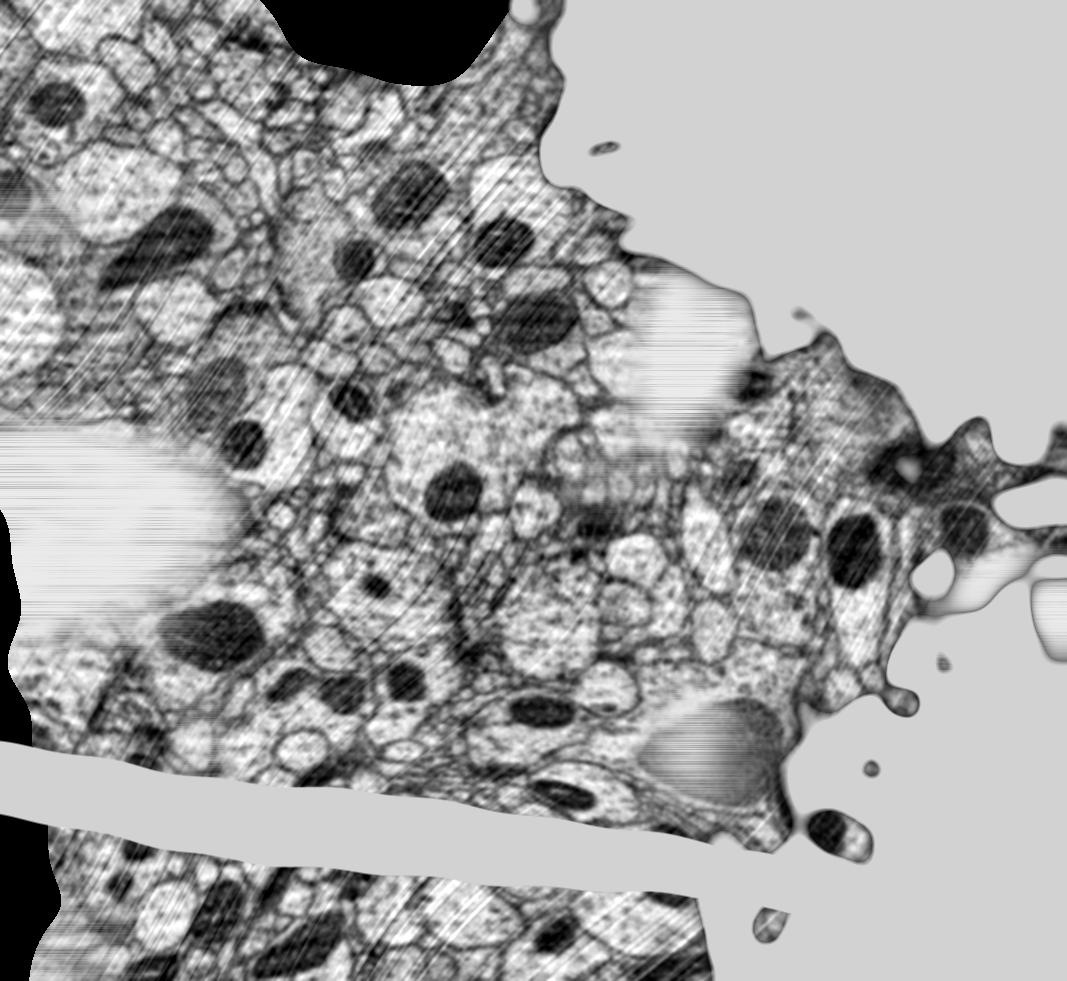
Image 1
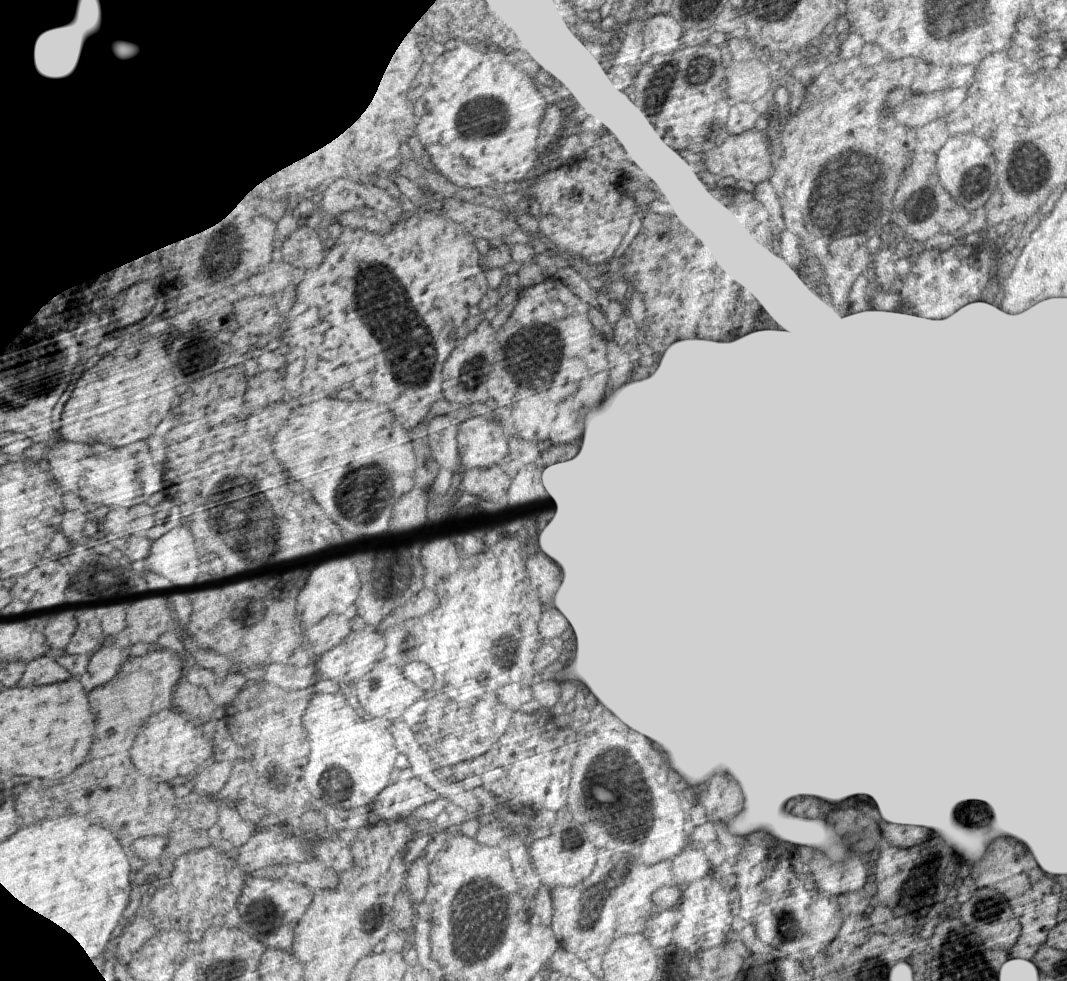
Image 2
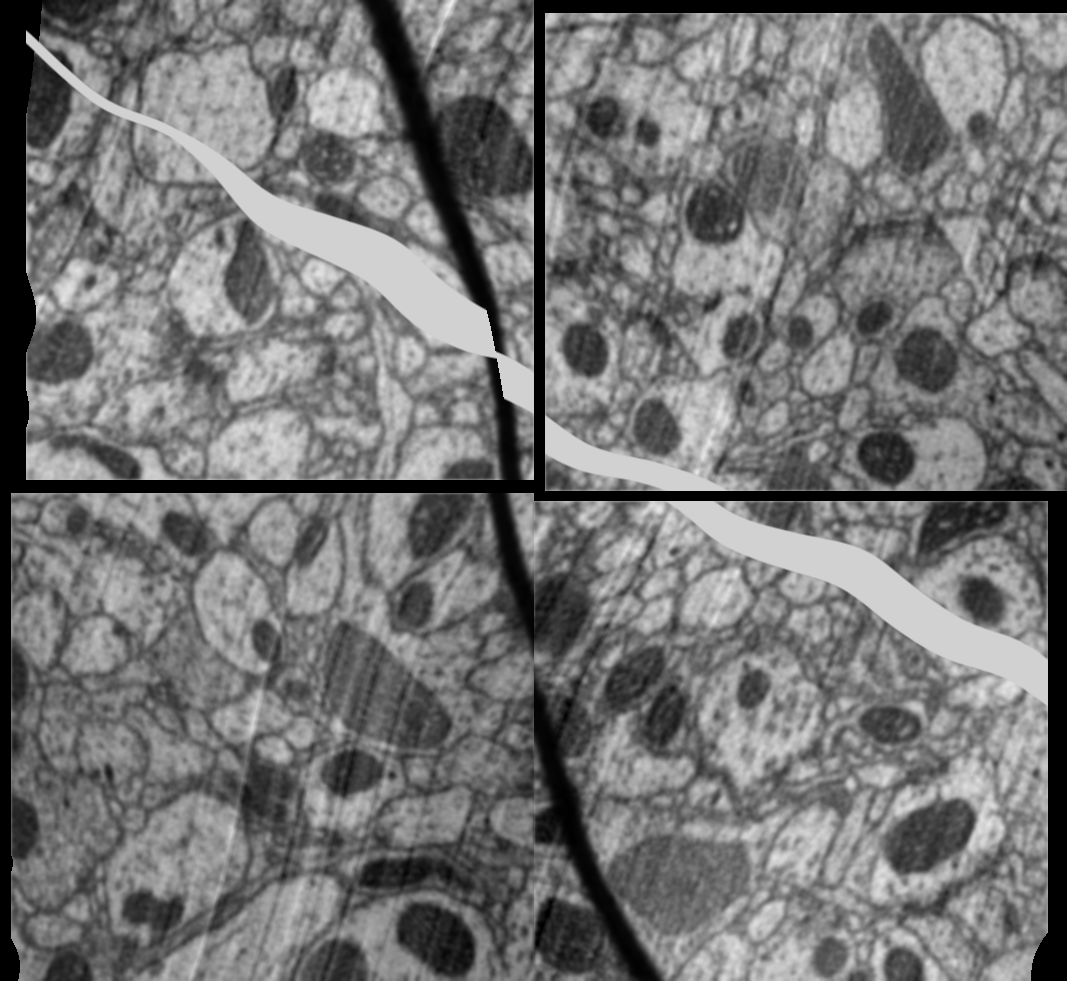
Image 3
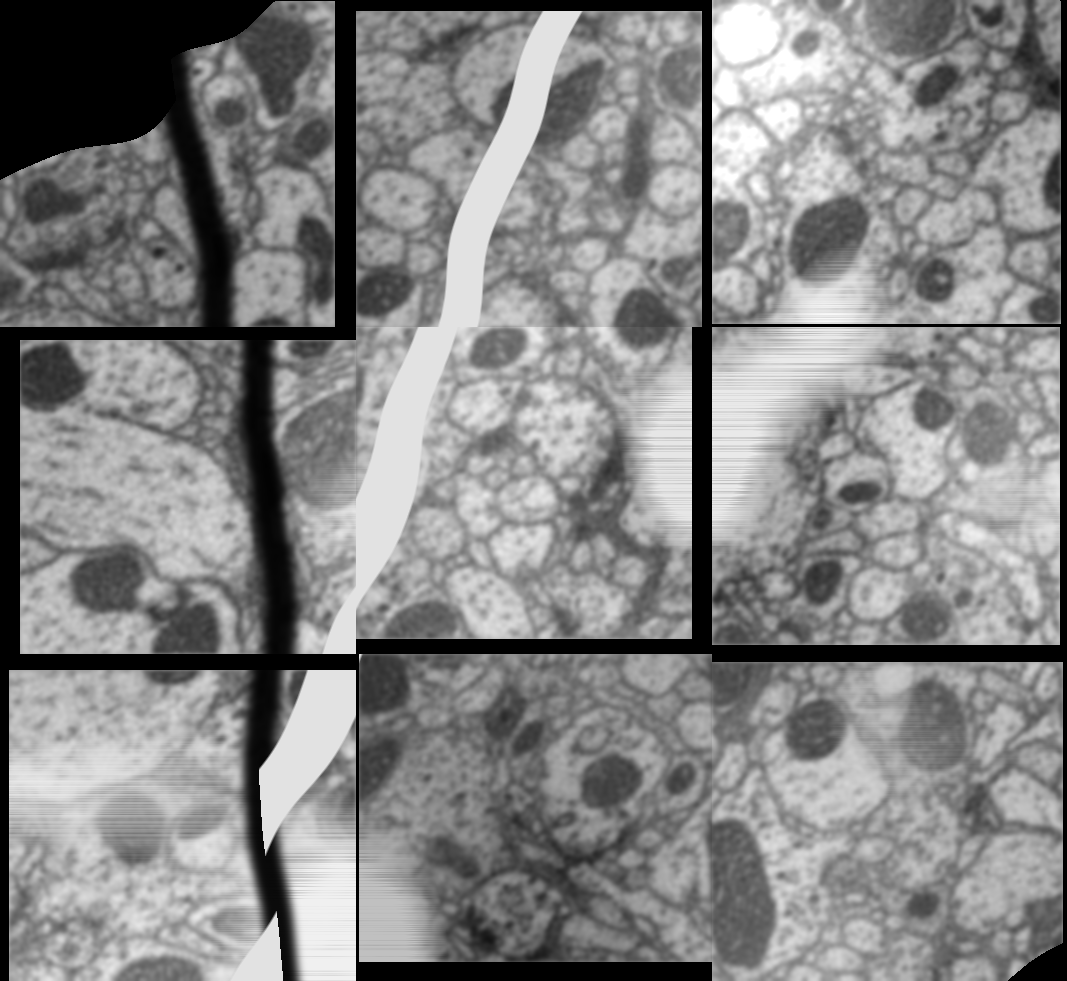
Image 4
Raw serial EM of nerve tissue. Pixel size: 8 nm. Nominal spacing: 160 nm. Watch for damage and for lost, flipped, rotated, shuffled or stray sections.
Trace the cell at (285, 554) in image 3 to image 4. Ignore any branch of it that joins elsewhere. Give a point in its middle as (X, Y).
(374, 246)

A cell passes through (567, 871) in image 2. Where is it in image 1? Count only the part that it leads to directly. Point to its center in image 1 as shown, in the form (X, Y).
(324, 646)

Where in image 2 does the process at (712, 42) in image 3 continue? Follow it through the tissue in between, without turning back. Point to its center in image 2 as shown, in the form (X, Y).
(270, 911)

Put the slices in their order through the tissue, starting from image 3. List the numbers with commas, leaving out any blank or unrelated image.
3, 1, 4, 2

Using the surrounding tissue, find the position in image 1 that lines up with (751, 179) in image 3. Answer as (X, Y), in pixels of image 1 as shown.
(216, 408)

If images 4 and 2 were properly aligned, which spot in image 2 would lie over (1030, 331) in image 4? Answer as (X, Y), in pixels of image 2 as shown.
(260, 879)

